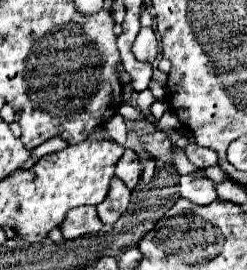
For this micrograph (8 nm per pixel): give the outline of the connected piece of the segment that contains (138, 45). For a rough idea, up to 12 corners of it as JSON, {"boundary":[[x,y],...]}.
{"boundary":[[141,28],[133,44],[137,60],[153,64],[159,54],[151,28]]}

